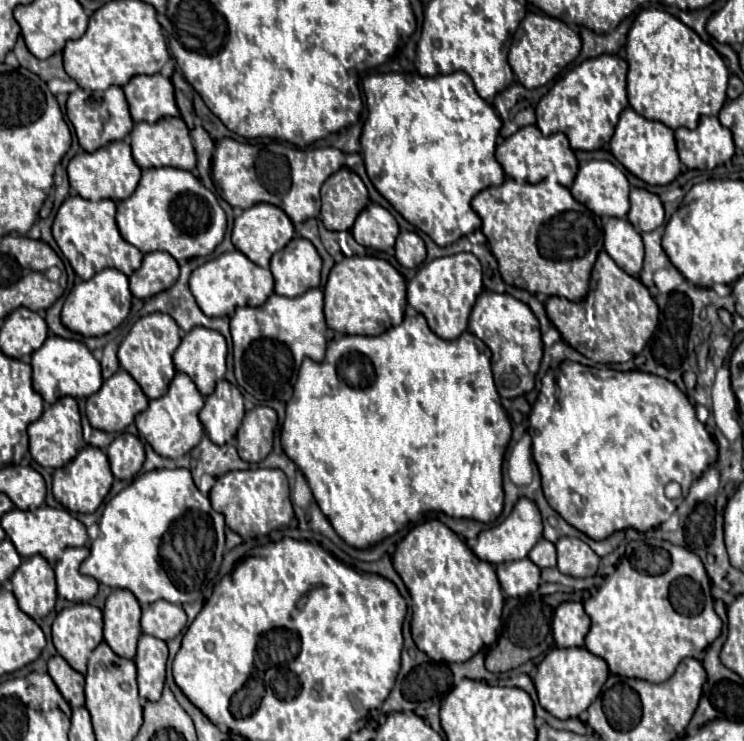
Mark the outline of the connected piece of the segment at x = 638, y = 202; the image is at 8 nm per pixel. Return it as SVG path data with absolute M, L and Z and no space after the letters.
M631 189L631 211L627 215L637 231L653 231L665 221L663 203L655 193L645 189Z

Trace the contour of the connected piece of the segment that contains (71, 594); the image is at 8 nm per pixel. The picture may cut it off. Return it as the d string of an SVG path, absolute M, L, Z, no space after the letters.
M71 547L63 553L61 561L55 565L59 597L75 603L87 603L95 597L99 583L93 577L79 573L79 565L87 555L89 547Z

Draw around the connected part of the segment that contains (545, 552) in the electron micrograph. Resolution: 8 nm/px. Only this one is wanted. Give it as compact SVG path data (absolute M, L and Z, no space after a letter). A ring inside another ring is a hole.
M539 539L537 545L529 551L529 559L537 565L537 567L555 567L557 563L557 551L555 545L547 539Z

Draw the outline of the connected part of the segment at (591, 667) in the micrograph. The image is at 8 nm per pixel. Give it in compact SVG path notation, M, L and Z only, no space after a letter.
M573 647L573 649L551 649L545 659L537 667L537 675L533 677L539 705L549 711L557 719L571 719L579 717L601 693L601 687L605 679L609 677L607 663L589 653L585 647Z

